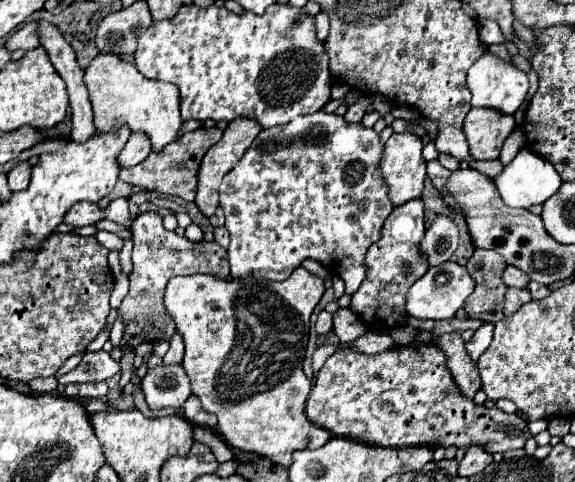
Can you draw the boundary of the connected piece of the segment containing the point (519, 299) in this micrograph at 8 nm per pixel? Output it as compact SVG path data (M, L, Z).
M507 288L507 294L505 294L505 316L509 316L511 312L515 312L521 304L529 302L531 300L531 294L527 288Z

